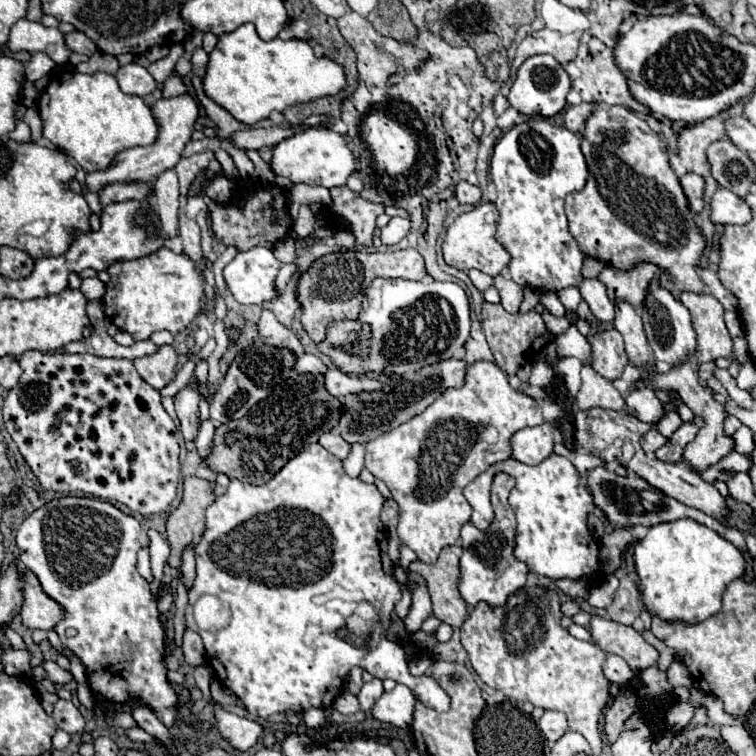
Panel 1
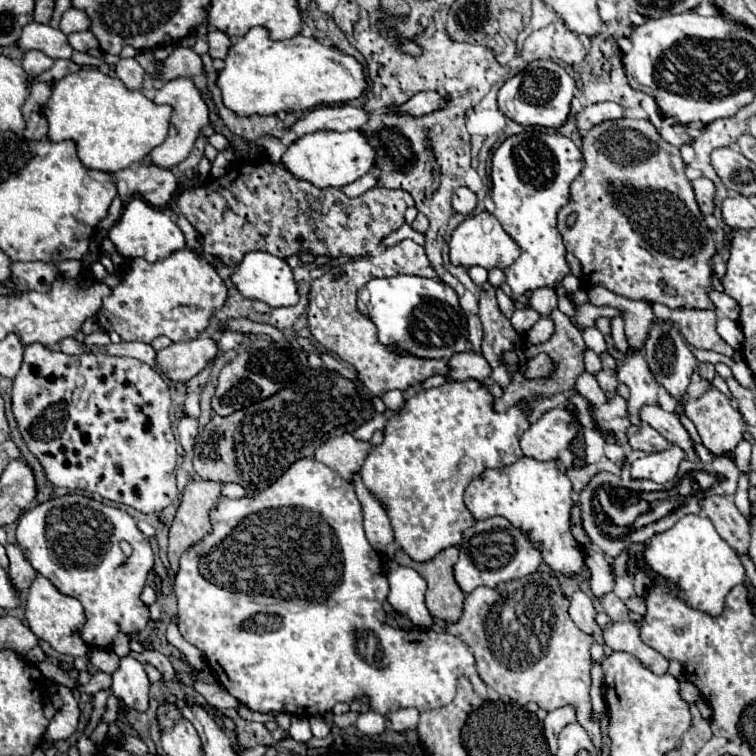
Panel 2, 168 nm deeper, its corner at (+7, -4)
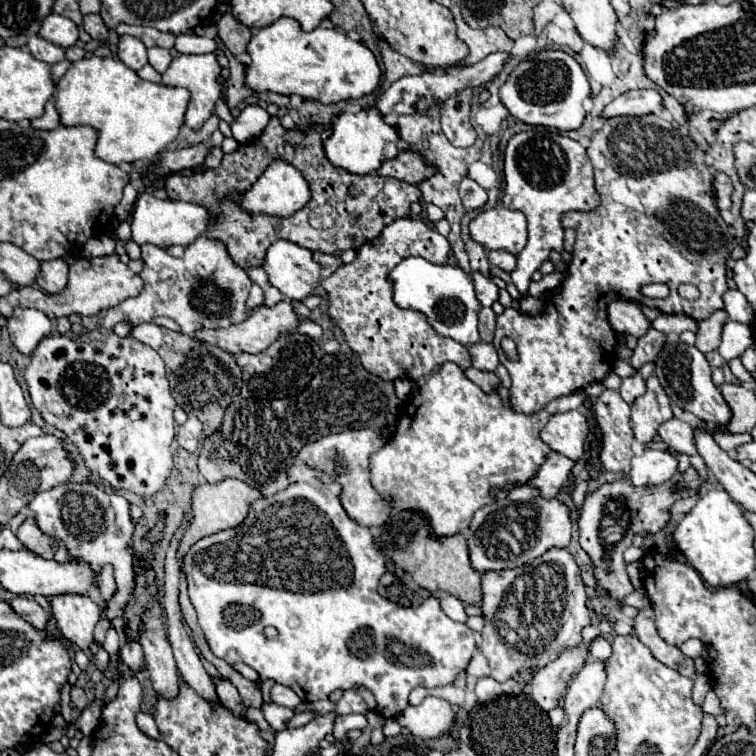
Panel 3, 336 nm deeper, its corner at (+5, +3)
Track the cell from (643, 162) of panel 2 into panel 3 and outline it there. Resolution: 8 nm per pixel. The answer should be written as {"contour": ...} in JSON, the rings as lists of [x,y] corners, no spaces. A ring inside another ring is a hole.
{"contour":[[[643,115],[643,117],[613,117],[613,119],[607,119],[605,125],[603,125],[603,129],[597,131],[597,133],[591,137],[591,145],[589,145],[589,149],[587,149],[587,155],[589,155],[589,159],[591,159],[591,163],[593,163],[593,167],[595,167],[595,187],[597,187],[597,191],[599,191],[599,195],[601,195],[601,203],[599,203],[597,209],[593,209],[593,211],[589,211],[589,213],[583,213],[583,211],[569,211],[569,213],[563,215],[563,227],[575,229],[577,239],[575,239],[575,245],[573,245],[571,263],[569,263],[569,267],[567,267],[567,277],[561,281],[561,289],[557,287],[557,291],[555,291],[553,295],[547,297],[543,311],[537,313],[537,315],[525,315],[525,313],[521,313],[519,309],[509,307],[509,309],[505,309],[505,311],[497,317],[497,331],[495,331],[495,341],[493,341],[493,345],[495,345],[497,351],[499,351],[499,361],[507,367],[507,371],[509,371],[509,375],[511,375],[509,405],[511,405],[511,409],[517,411],[517,413],[531,415],[531,413],[543,411],[553,399],[559,399],[559,397],[563,397],[563,395],[571,395],[573,391],[583,389],[583,387],[587,387],[589,383],[595,383],[595,381],[601,383],[601,381],[605,379],[605,375],[613,371],[613,365],[615,365],[615,361],[617,361],[617,359],[615,359],[617,341],[615,341],[615,331],[611,329],[609,319],[607,319],[607,307],[609,307],[609,303],[613,303],[613,301],[617,301],[617,299],[641,301],[643,305],[653,307],[653,309],[657,309],[657,311],[661,311],[661,313],[669,313],[669,315],[671,315],[671,313],[681,313],[681,315],[689,315],[689,317],[695,319],[695,321],[701,321],[701,319],[709,319],[709,315],[711,315],[713,311],[723,309],[723,293],[729,289],[729,287],[727,287],[727,277],[725,277],[725,261],[731,257],[731,251],[733,251],[733,247],[737,245],[737,241],[735,241],[735,237],[731,235],[731,227],[721,219],[719,209],[717,209],[717,205],[715,205],[715,199],[713,199],[713,175],[711,175],[709,167],[707,167],[705,161],[703,161],[705,153],[703,153],[689,137],[683,137],[683,135],[679,133],[679,127],[677,127],[677,125],[673,125],[671,121],[665,121],[665,119],[657,117],[657,115]],[[677,219],[679,219],[679,247],[677,247],[677,243],[673,243],[673,229],[677,229],[677,227],[675,227],[675,221],[677,221]],[[647,283],[665,283],[665,285],[669,287],[669,291],[671,291],[669,297],[665,297],[665,299],[647,299],[647,297],[643,297],[639,289],[641,289],[643,285],[647,285]],[[681,283],[691,283],[691,285],[695,285],[695,287],[701,291],[701,297],[699,297],[697,301],[687,301],[687,299],[679,297],[677,287],[679,287]],[[503,337],[511,337],[511,339],[517,343],[517,355],[519,355],[519,361],[517,361],[517,363],[511,361],[511,359],[505,355],[505,351],[501,349],[501,339],[503,339]]]}

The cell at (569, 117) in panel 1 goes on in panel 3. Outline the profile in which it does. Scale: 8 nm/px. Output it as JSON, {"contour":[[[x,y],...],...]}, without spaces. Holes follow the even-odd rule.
{"contour":[[[627,91],[609,103],[603,111],[603,117],[615,115],[649,115],[663,109],[663,97],[659,91]]]}

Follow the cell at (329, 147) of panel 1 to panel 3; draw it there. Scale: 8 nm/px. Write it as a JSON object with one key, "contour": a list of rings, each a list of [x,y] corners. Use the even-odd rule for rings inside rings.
{"contour":[[[375,107],[361,109],[359,113],[337,115],[333,121],[333,135],[325,141],[327,159],[333,165],[343,167],[345,171],[359,173],[359,175],[367,175],[367,173],[377,171],[377,167],[395,159],[405,149],[407,149],[407,143],[399,137],[397,127],[387,125],[381,111],[377,111]]]}

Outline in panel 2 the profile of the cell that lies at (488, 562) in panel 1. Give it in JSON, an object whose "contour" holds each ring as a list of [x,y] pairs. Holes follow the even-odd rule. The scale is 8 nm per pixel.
{"contour":[[[493,516],[475,522],[471,528],[463,532],[463,542],[457,548],[459,548],[459,560],[453,566],[453,576],[457,586],[465,594],[471,594],[471,590],[475,590],[477,586],[495,588],[501,582],[523,578],[527,574],[533,574],[541,564],[541,552],[535,550],[531,542],[525,540],[525,536],[517,528],[513,528],[509,520],[503,516]]]}

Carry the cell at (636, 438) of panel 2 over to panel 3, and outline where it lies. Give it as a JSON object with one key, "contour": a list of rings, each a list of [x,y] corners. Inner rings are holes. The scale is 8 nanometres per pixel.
{"contour":[[[669,419],[665,423],[659,425],[659,437],[661,441],[679,451],[679,453],[687,453],[687,455],[695,455],[697,453],[697,447],[695,447],[695,427],[691,427],[687,421],[683,419]]]}

